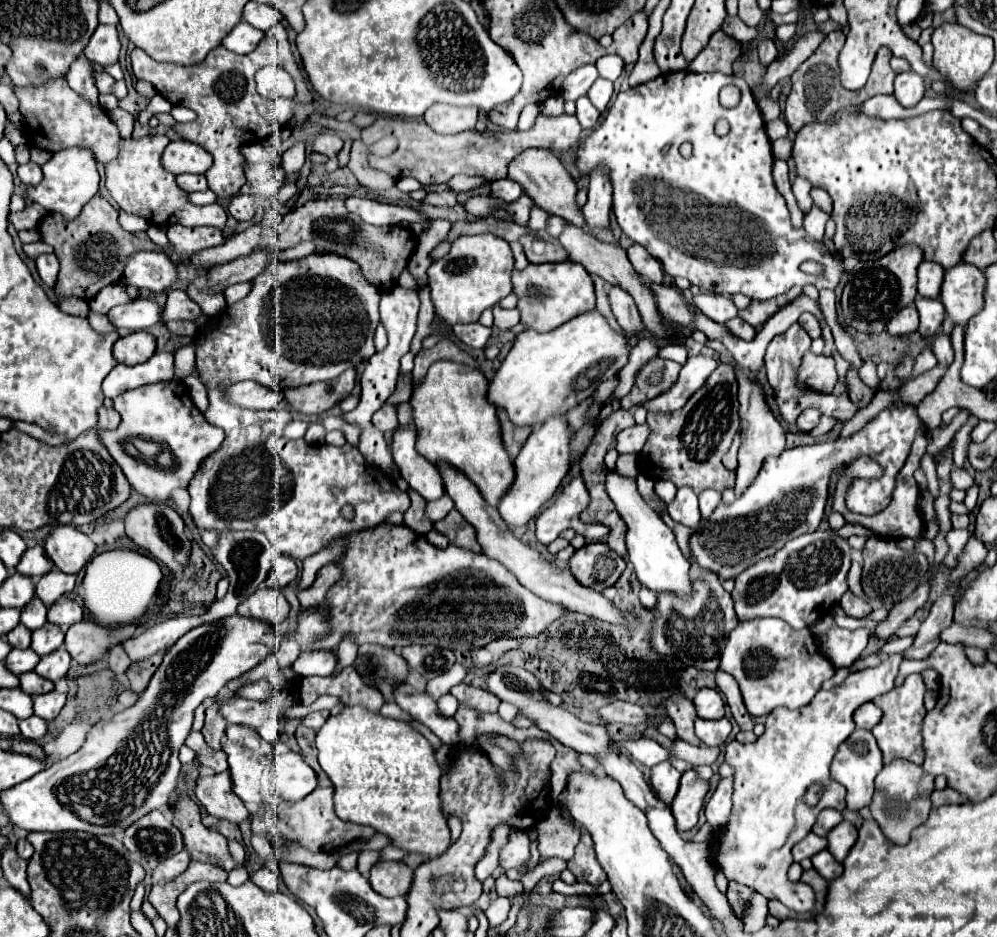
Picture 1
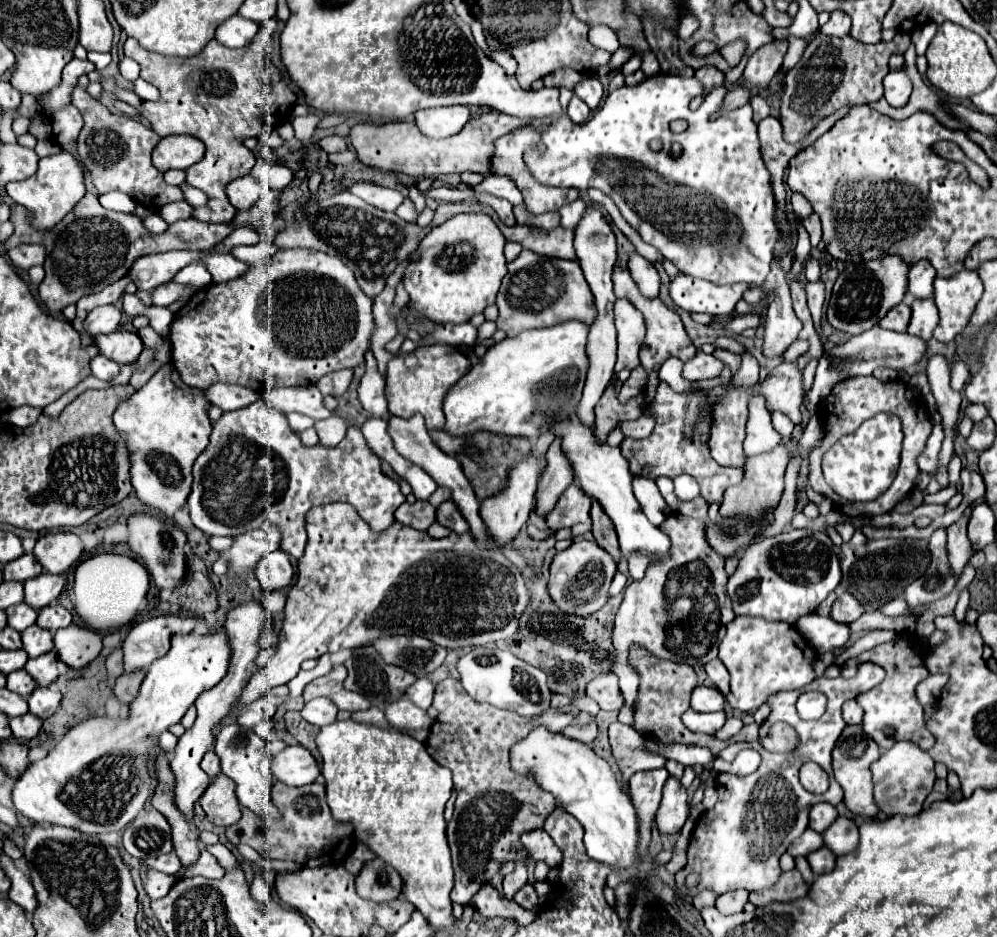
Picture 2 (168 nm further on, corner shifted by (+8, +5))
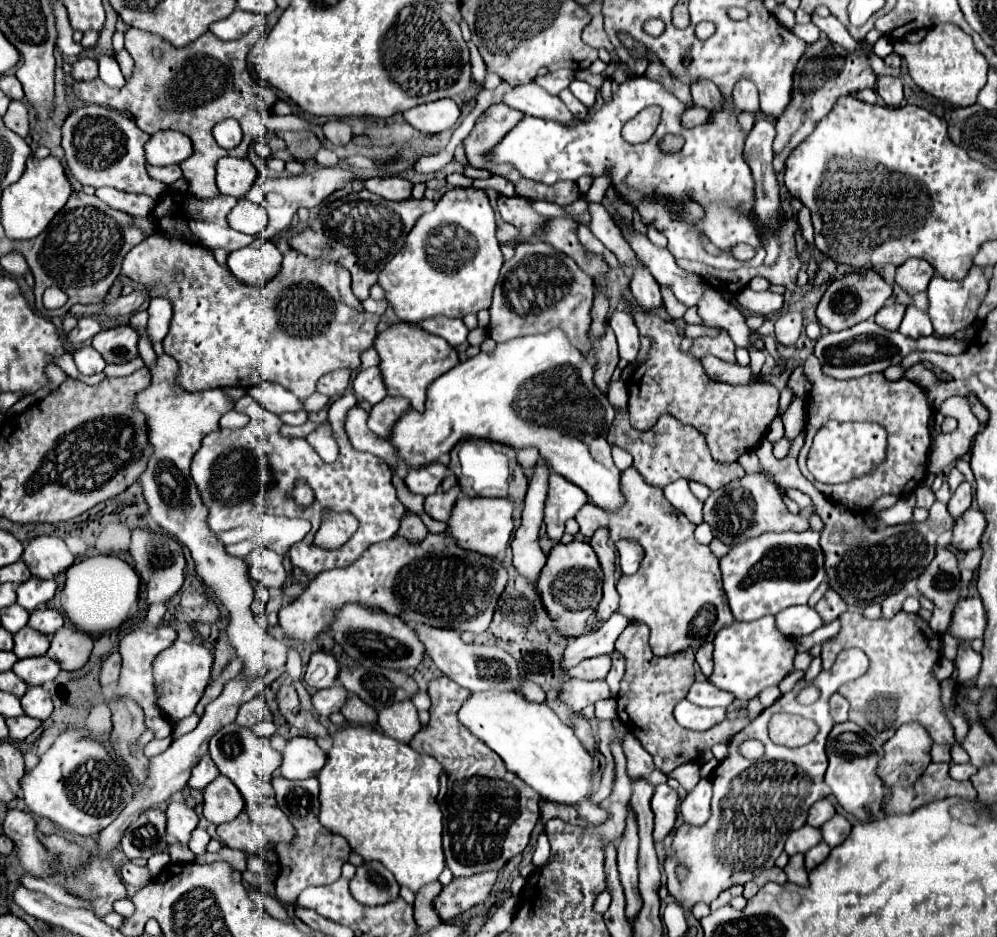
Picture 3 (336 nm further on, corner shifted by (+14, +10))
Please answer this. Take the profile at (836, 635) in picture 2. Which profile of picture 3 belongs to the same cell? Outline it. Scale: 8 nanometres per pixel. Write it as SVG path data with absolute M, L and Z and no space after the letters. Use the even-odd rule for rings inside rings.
M809 606L785 608L785 612L779 612L775 620L777 620L777 628L785 632L785 636L791 636L791 638L807 636L825 624L823 618L817 616L817 610Z

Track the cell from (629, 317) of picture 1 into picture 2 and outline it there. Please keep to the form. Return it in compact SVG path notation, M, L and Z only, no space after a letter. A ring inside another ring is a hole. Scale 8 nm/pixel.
M617 299L615 303L615 327L617 327L617 363L615 371L619 373L621 369L635 369L639 365L639 349L643 345L645 337L645 321L643 315L633 309L629 301Z

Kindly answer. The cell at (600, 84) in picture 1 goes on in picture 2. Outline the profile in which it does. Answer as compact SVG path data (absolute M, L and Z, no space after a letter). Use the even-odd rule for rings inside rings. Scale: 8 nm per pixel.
M583 79L581 83L577 83L575 85L575 89L573 89L573 93L579 97L579 99L583 99L587 105L589 105L589 109L597 109L599 107L599 103L601 103L601 97L603 97L603 87L601 87L601 83L599 83L599 79Z

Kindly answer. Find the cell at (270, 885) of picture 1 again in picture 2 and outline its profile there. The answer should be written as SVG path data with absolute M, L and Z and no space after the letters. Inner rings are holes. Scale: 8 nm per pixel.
M255 873L255 881L251 883L251 897L255 901L261 901L261 903L273 903L273 891L271 887L267 885L267 881L263 879L261 873Z

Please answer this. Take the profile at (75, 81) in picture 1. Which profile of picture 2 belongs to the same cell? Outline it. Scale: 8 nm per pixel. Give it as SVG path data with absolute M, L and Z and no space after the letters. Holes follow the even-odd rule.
M87 75L79 77L71 103L81 111L85 123L77 137L77 155L85 169L91 173L97 191L99 193L123 191L155 213L159 211L159 207L167 203L181 201L183 199L181 189L167 185L163 181L163 175L159 179L159 171L151 165L151 151L159 143L159 135L155 135L153 129L145 127L141 121L133 117L111 113L105 105L101 105L87 93L87 83L89 83Z

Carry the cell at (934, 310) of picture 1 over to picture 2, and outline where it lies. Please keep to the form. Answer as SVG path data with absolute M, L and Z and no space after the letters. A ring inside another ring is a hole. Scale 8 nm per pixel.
M915 299L911 309L913 309L913 315L911 315L907 333L929 341L933 337L937 321L939 321L937 307L935 307L933 299Z

